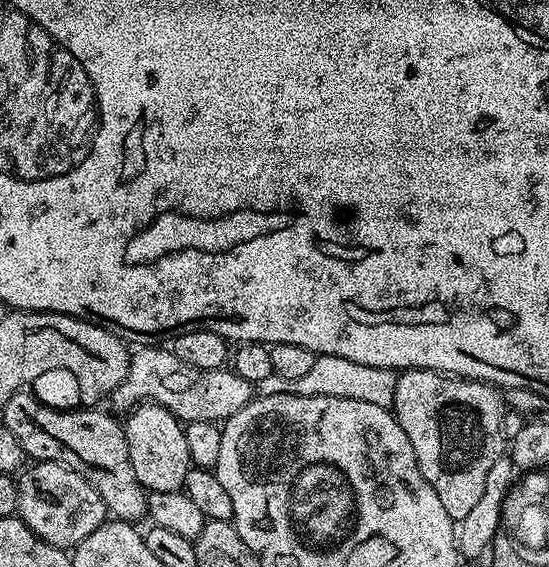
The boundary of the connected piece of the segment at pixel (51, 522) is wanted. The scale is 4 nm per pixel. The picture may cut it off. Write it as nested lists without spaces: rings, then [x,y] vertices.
[[[39,461],[30,464],[17,481],[16,516],[39,539],[69,551],[105,524],[107,510],[99,491],[83,475],[60,461]]]

